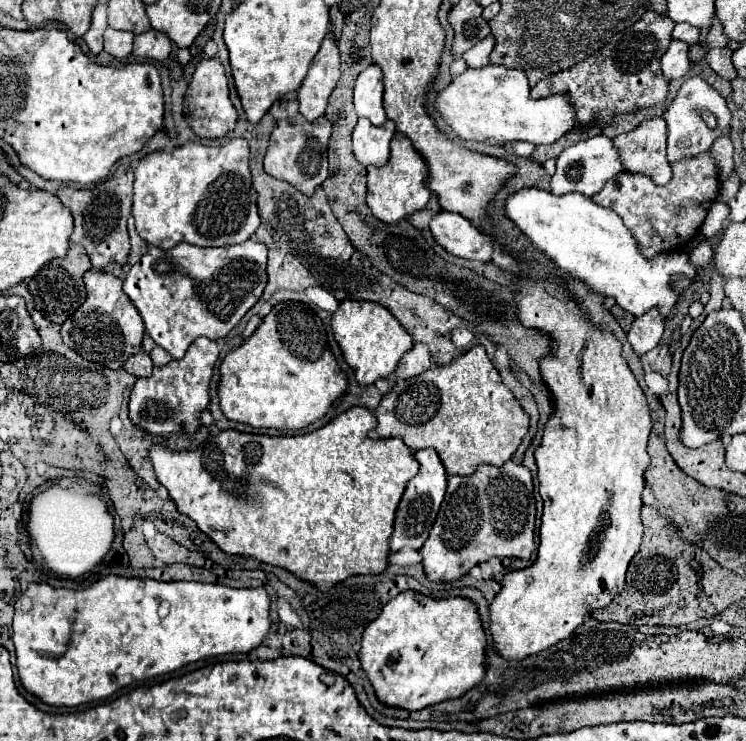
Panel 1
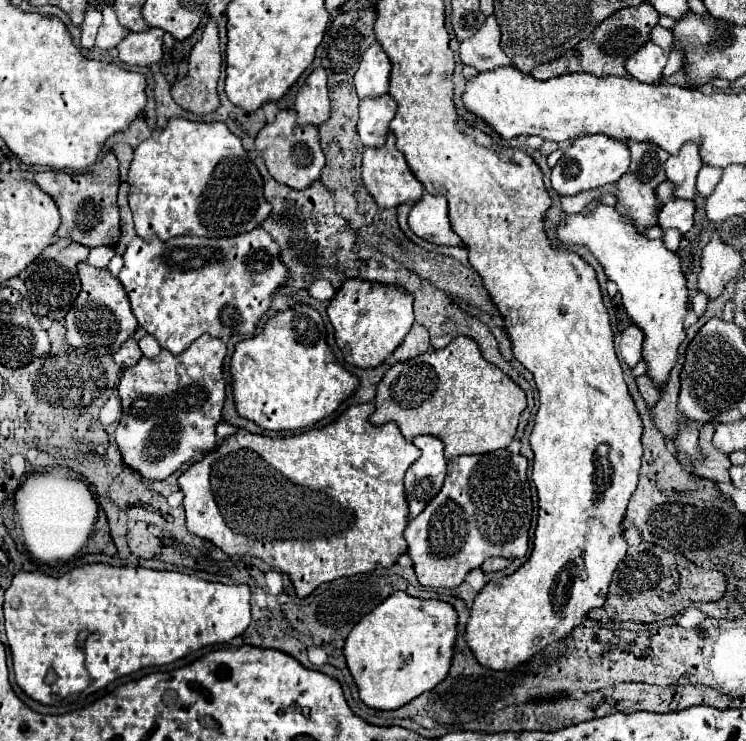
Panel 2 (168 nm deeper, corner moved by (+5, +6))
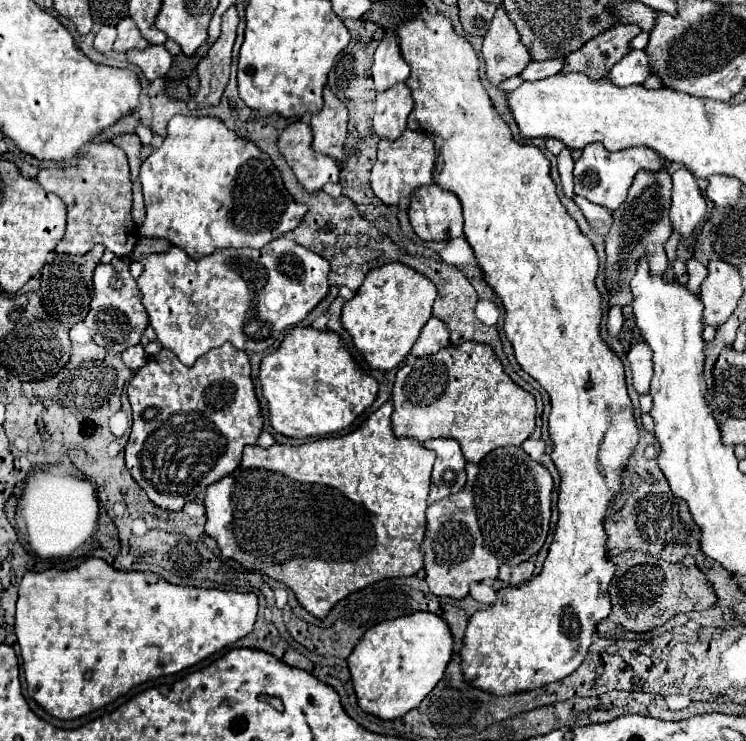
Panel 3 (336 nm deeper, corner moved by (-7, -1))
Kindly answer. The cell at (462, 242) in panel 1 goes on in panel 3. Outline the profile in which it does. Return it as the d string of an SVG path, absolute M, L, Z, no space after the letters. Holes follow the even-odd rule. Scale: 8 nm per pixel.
M436 183L418 187L412 193L408 217L414 233L424 241L444 241L464 235L458 197Z

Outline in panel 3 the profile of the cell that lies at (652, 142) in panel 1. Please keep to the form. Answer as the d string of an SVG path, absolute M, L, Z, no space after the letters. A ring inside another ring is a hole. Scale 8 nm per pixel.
M640 171L640 175L634 179L626 201L612 213L612 229L610 235L606 237L606 273L604 273L604 283L610 293L608 305L610 307L626 307L634 301L632 289L630 289L630 279L632 271L638 267L642 257L648 257L650 273L652 275L662 275L668 267L668 257L664 253L664 243L672 233L670 219L668 219L668 207L670 207L670 189L672 189L672 179L668 171L660 171L658 175L650 175L646 171Z

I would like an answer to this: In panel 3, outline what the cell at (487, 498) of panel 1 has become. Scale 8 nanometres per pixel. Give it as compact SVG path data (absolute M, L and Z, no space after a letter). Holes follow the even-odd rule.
M498 447L480 463L468 463L466 473L468 481L458 493L434 501L428 507L428 527L422 541L426 583L430 587L430 593L452 599L466 597L468 587L474 581L496 579L500 565L520 565L522 561L534 557L548 537L552 515L552 477L546 467L532 461L522 447Z

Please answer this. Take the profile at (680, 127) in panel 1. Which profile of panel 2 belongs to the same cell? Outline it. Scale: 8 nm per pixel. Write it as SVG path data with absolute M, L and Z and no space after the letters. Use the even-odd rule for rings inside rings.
M684 142L680 152L670 156L664 164L668 180L676 184L676 198L694 200L696 196L696 176L702 168L700 152L696 142Z

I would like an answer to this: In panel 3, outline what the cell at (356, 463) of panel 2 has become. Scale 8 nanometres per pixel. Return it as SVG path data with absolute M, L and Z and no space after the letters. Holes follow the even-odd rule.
M386 401L356 431L352 431L348 435L326 437L326 439L318 439L312 443L304 443L300 447L278 445L278 443L272 445L270 449L258 447L258 445L246 447L244 455L242 455L242 465L232 475L220 479L218 483L214 483L206 489L206 497L204 497L206 535L210 535L218 541L224 557L230 557L250 571L260 571L260 573L288 585L296 593L298 603L310 615L314 615L318 619L324 619L338 601L342 601L344 597L348 597L354 591L364 589L366 585L378 583L380 579L416 575L424 567L420 543L422 543L424 531L426 531L426 507L428 507L428 493L430 493L430 475L432 475L432 465L434 465L436 455L434 455L434 451L428 451L422 443L418 443L412 437L396 437L392 433L392 427L390 427L390 415L392 415L392 401Z

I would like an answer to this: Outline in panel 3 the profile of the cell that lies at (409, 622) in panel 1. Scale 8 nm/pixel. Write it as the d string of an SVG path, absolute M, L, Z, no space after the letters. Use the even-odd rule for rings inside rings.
M412 613L382 621L368 629L348 657L348 669L358 705L380 719L398 719L436 687L452 657L452 633L444 619L434 613Z

